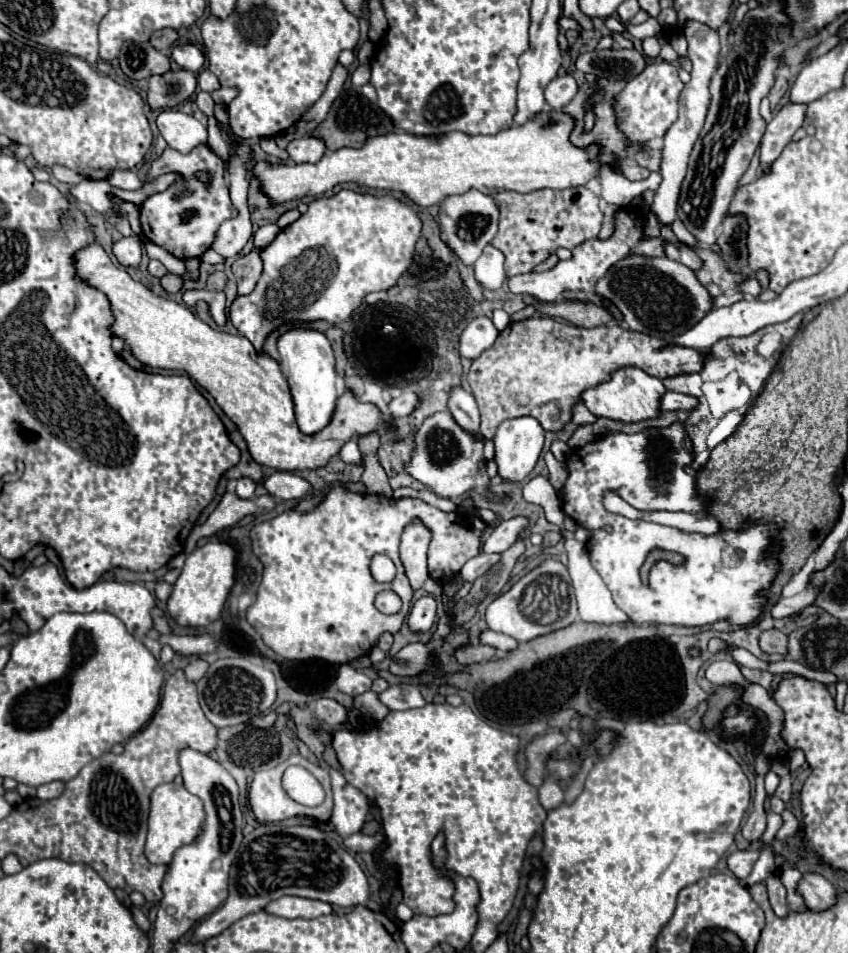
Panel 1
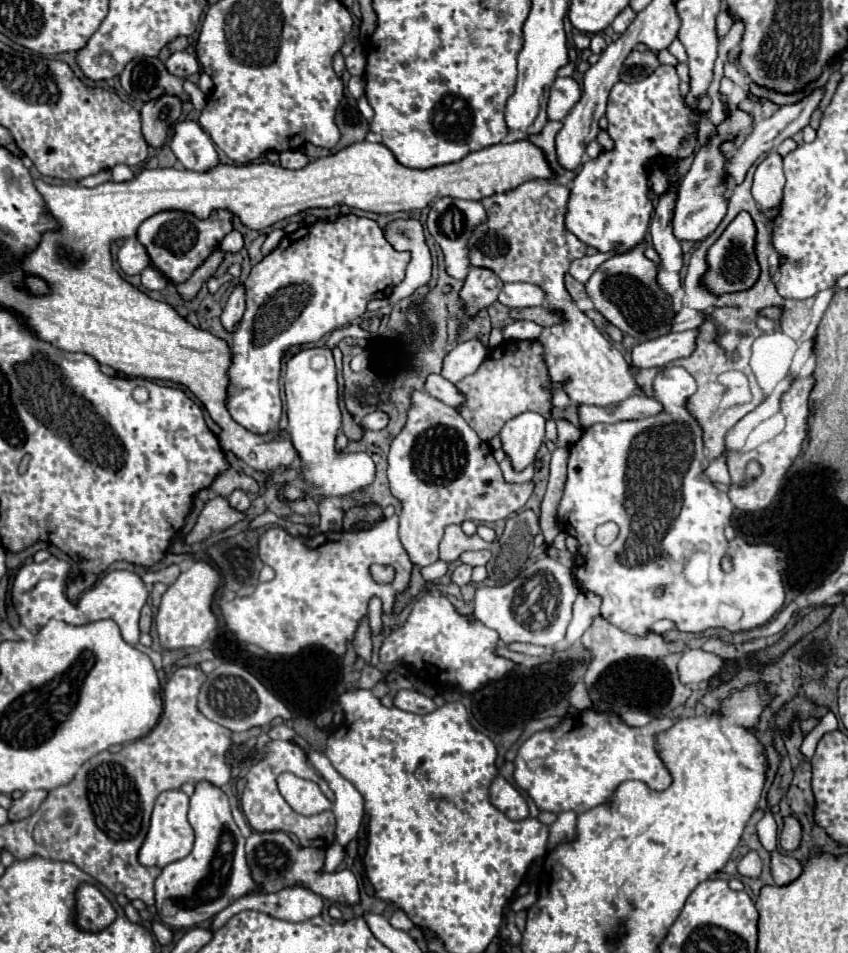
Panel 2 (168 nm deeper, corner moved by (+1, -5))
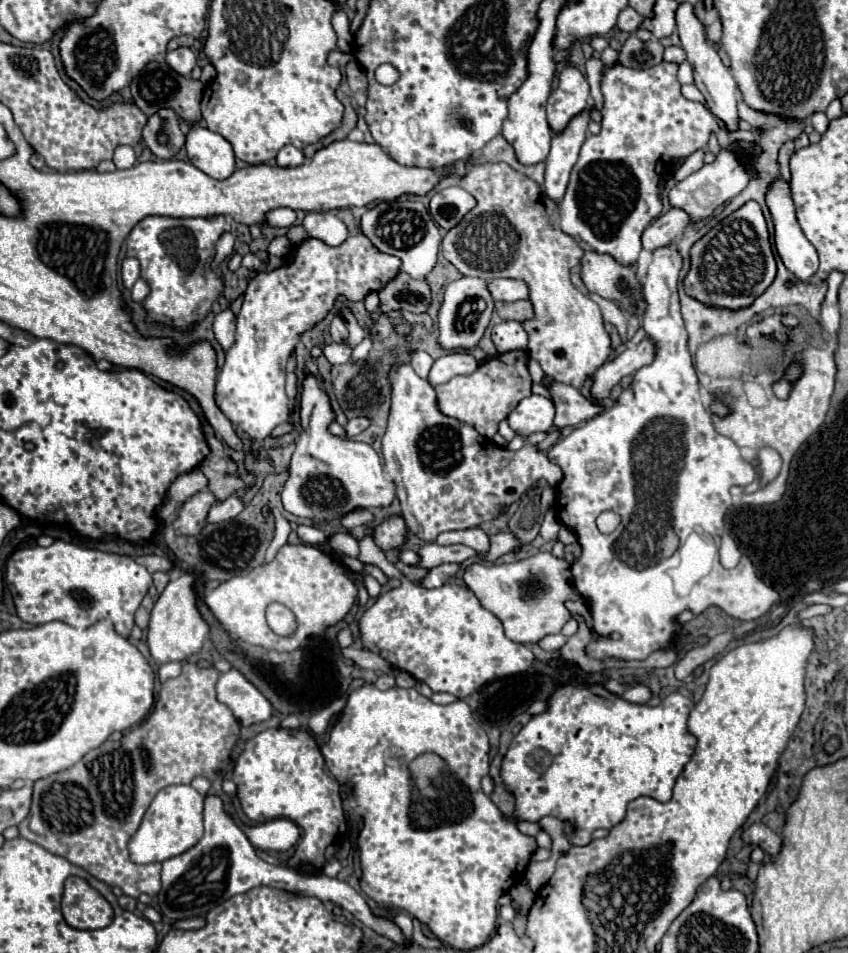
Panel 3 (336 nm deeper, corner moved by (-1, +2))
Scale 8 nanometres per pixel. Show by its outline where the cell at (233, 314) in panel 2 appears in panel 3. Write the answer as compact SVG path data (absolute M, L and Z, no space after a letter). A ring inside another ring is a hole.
M230 309L216 315L214 335L224 351L228 351L234 345L234 327L236 327L236 315Z

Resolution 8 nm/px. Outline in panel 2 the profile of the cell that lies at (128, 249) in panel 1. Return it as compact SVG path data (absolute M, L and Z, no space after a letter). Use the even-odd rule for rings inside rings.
M136 236L124 240L118 250L118 264L126 274L140 274L150 264L150 256L146 256L146 248L138 244Z

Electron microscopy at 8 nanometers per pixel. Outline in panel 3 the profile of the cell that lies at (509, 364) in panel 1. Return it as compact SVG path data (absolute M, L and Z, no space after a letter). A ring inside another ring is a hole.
M510 351L494 359L488 359L472 375L452 377L446 385L438 385L434 389L438 409L446 417L472 425L482 437L492 439L494 433L498 433L498 423L508 417L508 413L520 403L520 399L532 395L530 391L532 379L526 363L528 363L528 355L524 351Z

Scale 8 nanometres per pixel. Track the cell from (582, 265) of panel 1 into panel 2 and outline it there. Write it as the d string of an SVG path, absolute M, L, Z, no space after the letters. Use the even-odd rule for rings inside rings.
M514 282L514 284L504 284L498 300L510 308L528 308L528 306L542 306L544 296L546 294L536 284Z

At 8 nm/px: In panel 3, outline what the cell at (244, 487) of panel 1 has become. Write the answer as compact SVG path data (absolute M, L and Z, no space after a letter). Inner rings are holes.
M232 495L232 497L228 497L226 501L212 505L212 509L208 511L206 521L208 521L208 523L222 523L222 521L228 521L228 519L236 517L242 509L244 509L244 505L242 505L240 497L238 497L238 495Z

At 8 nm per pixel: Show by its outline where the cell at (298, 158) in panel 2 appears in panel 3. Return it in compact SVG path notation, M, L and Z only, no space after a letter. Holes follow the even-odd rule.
M286 145L280 149L278 157L276 157L276 165L278 167L298 167L304 163L304 155L300 149L292 147L292 145Z

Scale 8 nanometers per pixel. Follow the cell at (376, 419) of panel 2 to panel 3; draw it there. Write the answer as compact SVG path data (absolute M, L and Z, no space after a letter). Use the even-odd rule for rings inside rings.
M356 417L356 419L350 419L350 421L348 421L348 425L344 427L346 437L354 437L354 435L362 433L368 425L370 425L370 421L368 421L366 417Z

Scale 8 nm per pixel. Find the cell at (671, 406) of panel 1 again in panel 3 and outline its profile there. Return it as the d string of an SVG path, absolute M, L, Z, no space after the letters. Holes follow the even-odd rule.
M544 375L542 385L552 395L552 401L556 405L554 425L560 427L560 429L566 427L566 425L578 425L586 419L592 419L600 411L600 407L596 403L582 397L572 385L564 385L564 383L552 379L550 375Z

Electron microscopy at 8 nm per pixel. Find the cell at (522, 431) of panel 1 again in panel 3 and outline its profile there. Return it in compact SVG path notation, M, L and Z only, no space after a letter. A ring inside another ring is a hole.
M530 395L522 399L516 409L512 409L508 423L522 437L528 437L536 431L546 433L554 423L554 403L548 397Z

